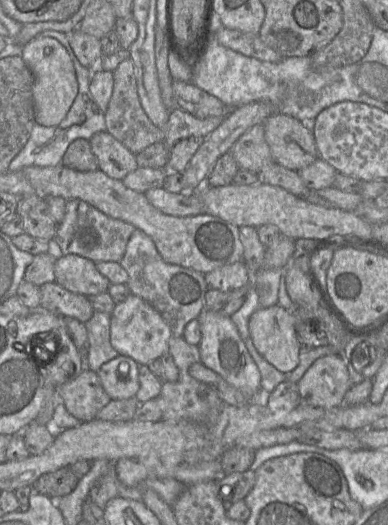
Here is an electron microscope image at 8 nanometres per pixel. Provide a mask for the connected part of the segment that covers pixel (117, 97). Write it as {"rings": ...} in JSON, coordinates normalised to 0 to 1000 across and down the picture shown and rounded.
{"rings":[[[322,112],[289,139],[291,175],[268,215],[273,250],[345,293],[384,276],[420,269],[420,248],[389,232],[361,198],[340,114]]]}

